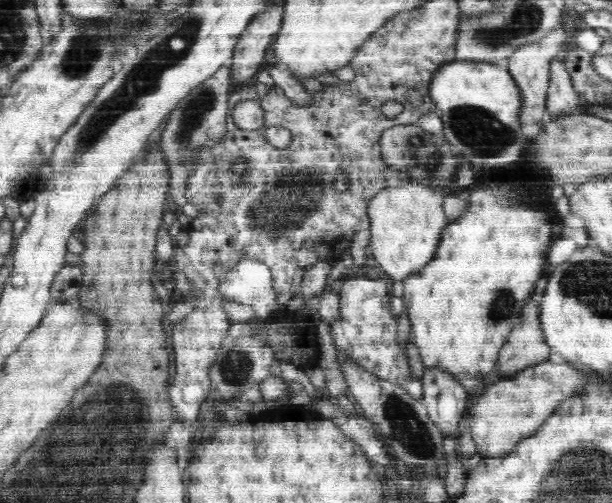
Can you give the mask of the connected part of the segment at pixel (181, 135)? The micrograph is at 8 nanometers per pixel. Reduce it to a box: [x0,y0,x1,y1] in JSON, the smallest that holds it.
[155,66,231,209]

